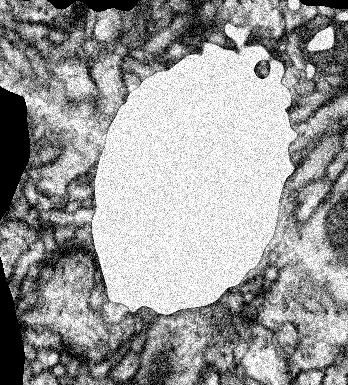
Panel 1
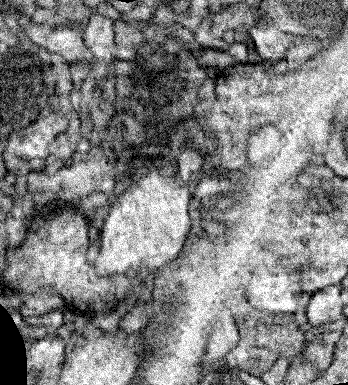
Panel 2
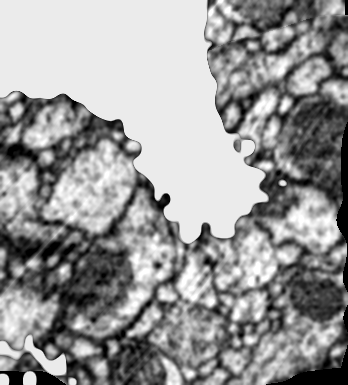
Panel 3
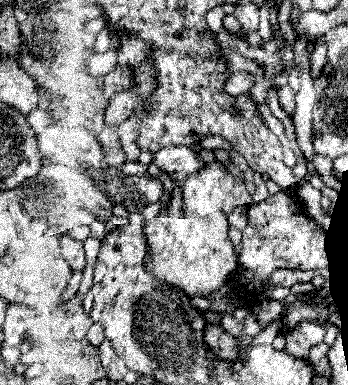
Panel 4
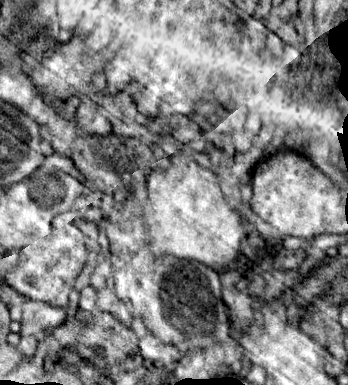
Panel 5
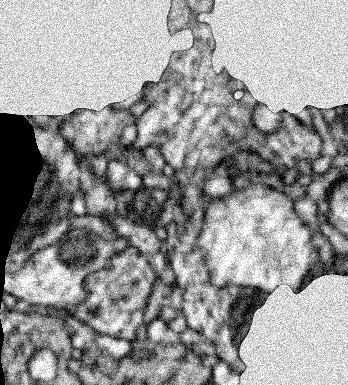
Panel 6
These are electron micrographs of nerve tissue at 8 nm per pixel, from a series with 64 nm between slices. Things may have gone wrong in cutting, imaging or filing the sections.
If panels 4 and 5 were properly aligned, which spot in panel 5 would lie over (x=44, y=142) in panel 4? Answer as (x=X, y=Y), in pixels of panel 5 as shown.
(x=47, y=131)

